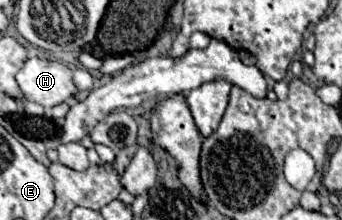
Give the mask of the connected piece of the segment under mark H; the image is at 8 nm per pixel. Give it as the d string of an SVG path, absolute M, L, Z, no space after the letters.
M30 57L16 73L16 81L22 95L42 107L54 107L78 93L72 83L72 69L62 61Z

